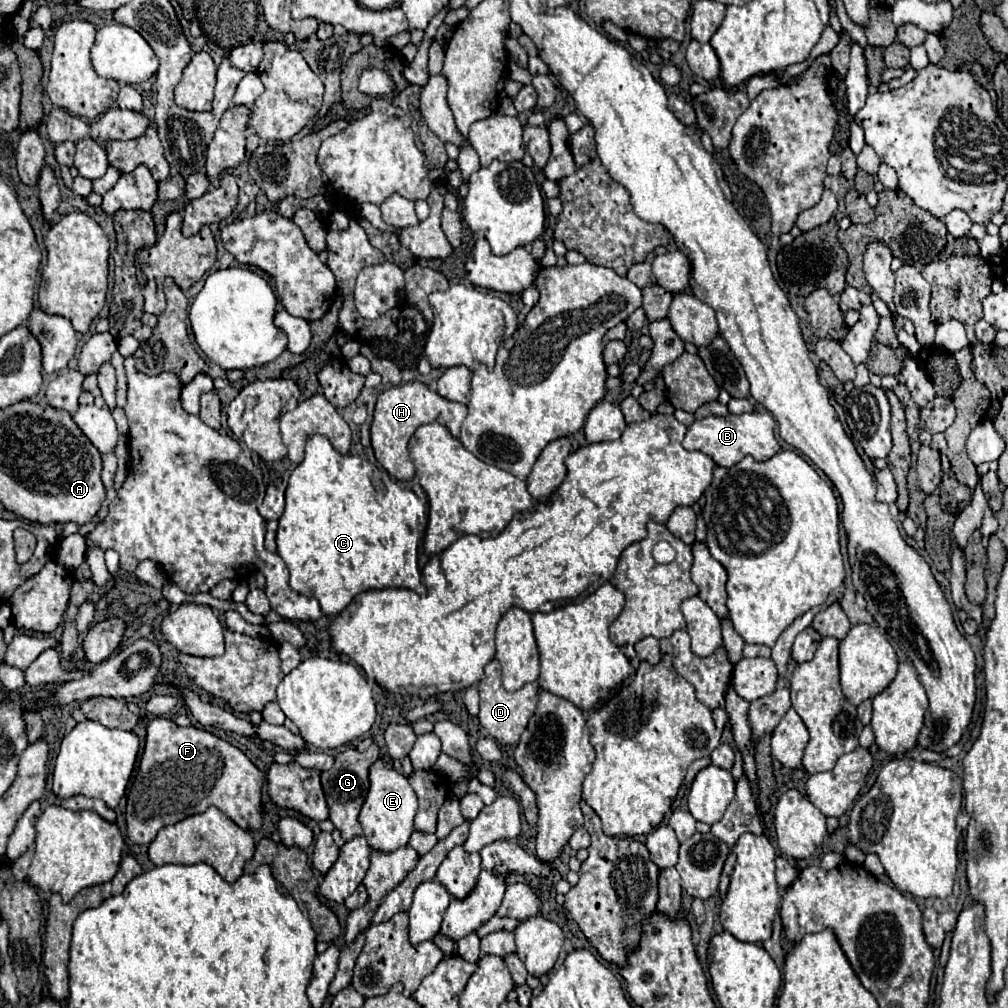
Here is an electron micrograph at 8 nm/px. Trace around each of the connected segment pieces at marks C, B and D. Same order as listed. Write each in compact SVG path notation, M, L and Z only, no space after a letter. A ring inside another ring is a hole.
M312 436L306 442L306 456L292 472L285 491L285 510L280 518L276 544L278 554L290 570L290 588L314 596L326 616L338 616L356 594L378 588L410 588L426 594L418 564L420 529L427 525L427 505L418 495L398 486L388 472L352 454L340 454L326 436Z
M750 412L750 414L740 414L740 416L734 416L734 414L708 416L708 418L696 420L688 428L682 446L686 450L700 450L708 454L722 468L730 468L738 464L748 454L762 462L762 460L772 458L776 452L780 452L780 444L774 436L774 426L776 422L770 412Z
M492 660L486 666L486 678L480 680L478 688L480 688L480 714L478 714L480 732L484 736L492 736L494 740L498 740L504 746L518 744L520 734L524 732L530 716L536 710L536 704L538 704L538 686L534 688L534 684L524 684L516 692L506 692L502 682L500 682L500 664L496 660Z

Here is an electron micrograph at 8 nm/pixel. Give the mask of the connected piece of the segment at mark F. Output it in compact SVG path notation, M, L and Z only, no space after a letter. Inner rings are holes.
M154 718L146 728L146 746L128 792L128 838L136 844L150 844L162 826L176 824L210 806L220 808L244 830L258 830L262 826L262 786L264 772L230 742L202 728L180 728L172 720Z

